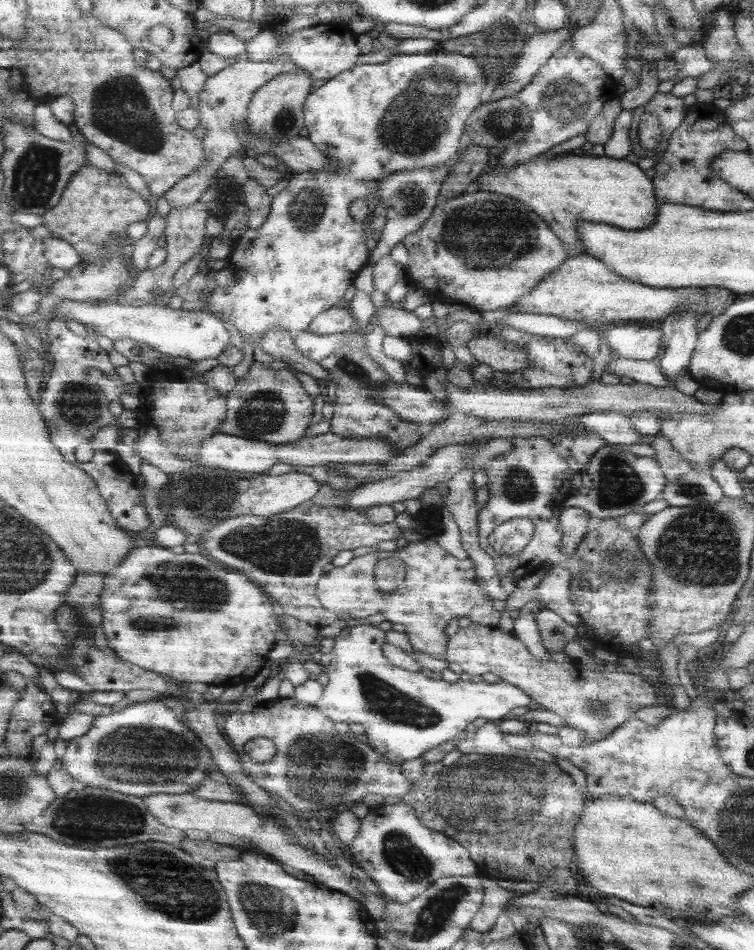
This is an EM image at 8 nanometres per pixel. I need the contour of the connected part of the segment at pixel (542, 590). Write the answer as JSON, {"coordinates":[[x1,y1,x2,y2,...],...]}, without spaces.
{"coordinates":[[549,566,541,577,541,582,533,590,523,590,516,587,506,602,511,611,523,611,527,602,537,601,540,608,551,610,566,624,580,628,580,619,569,601,571,580,569,569,565,567]]}

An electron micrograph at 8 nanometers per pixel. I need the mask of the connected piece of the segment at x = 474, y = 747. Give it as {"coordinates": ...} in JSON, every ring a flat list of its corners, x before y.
{"coordinates":[[489,721,479,728,474,735,461,739,458,748,464,754,490,754,495,756,525,756,523,749,513,748,505,742,505,733,499,722]]}

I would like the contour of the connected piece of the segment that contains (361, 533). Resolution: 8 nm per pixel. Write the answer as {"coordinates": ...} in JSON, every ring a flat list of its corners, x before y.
{"coordinates":[[308,500,293,510,277,513,275,516,241,515,220,520,206,530,199,545,203,550,207,550,208,554,205,556,211,556,221,568,245,573,250,577,255,585,261,586,267,597,281,604,285,615,321,629,341,618,335,612,325,609,318,598,319,582,326,576,325,566,331,564,341,551,355,550,359,546,373,546,383,540,395,540,401,532,403,529,394,521,377,524,367,518,365,511,343,506,322,507]]}

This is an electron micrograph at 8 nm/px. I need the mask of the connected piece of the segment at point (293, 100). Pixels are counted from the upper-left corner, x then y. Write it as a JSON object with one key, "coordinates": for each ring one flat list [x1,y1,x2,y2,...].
{"coordinates":[[298,67,295,72,276,76,259,89,250,103,247,123,251,126,251,133,254,135,252,145,246,149,246,154,254,157,265,154,275,158,272,146,276,142,291,141,301,137,301,130,306,125,307,97,313,92,311,81,313,81,313,76,310,75,310,72]]}

